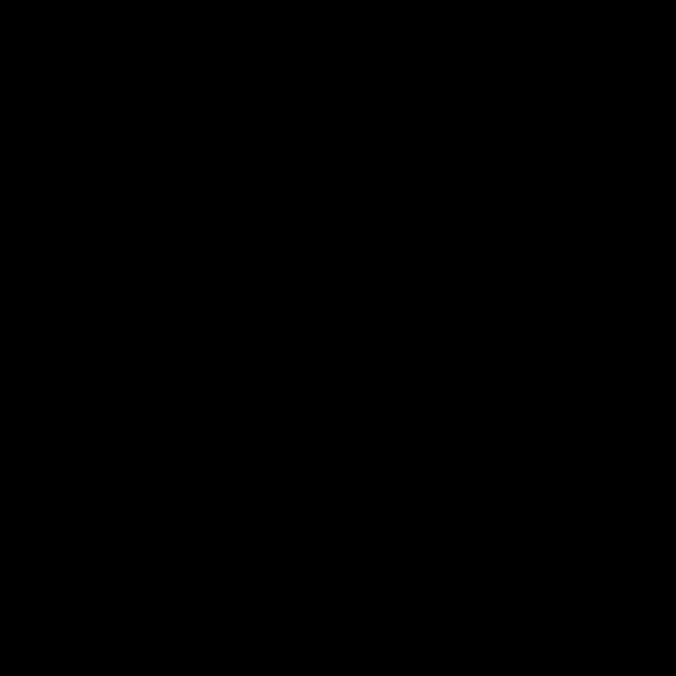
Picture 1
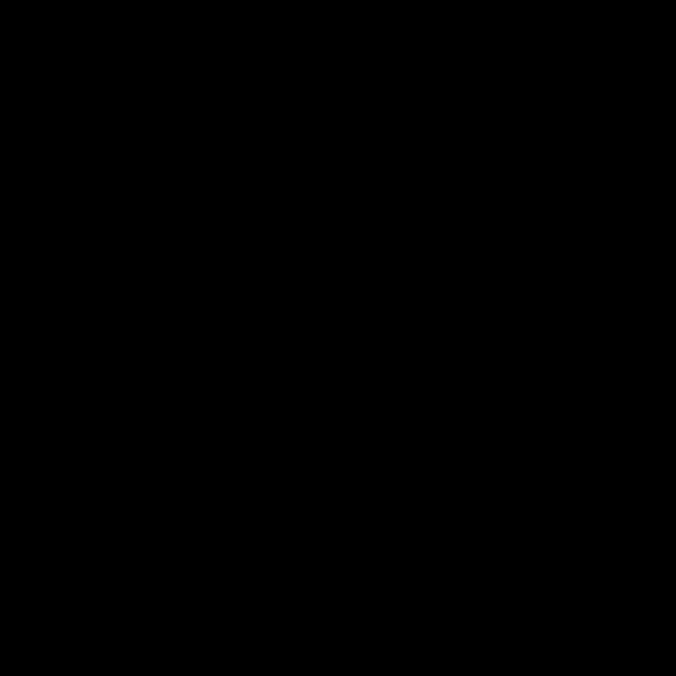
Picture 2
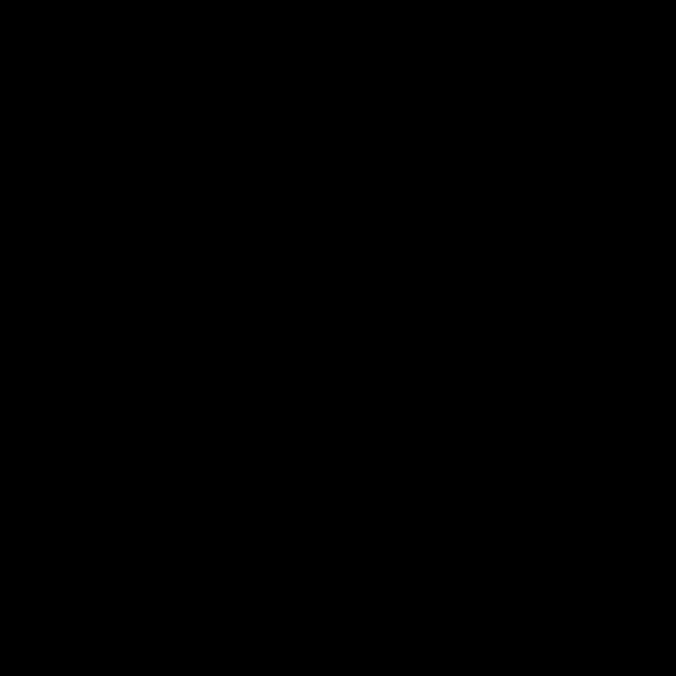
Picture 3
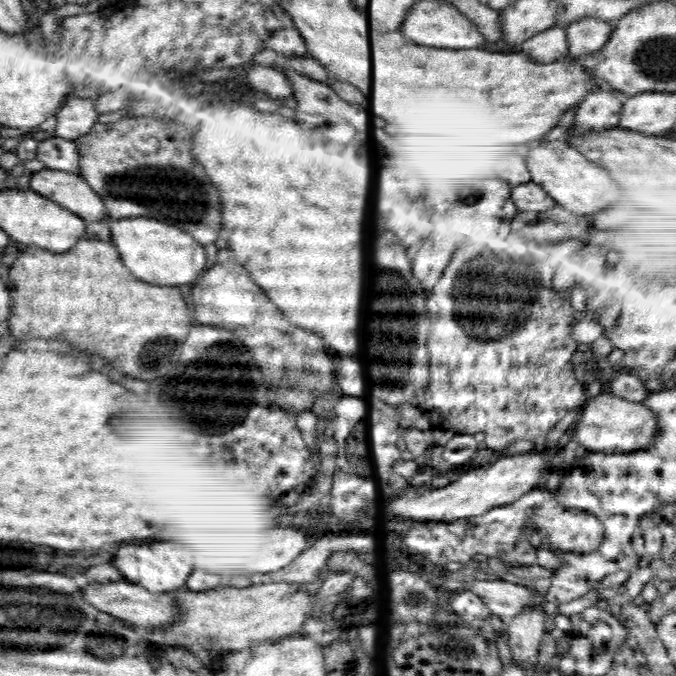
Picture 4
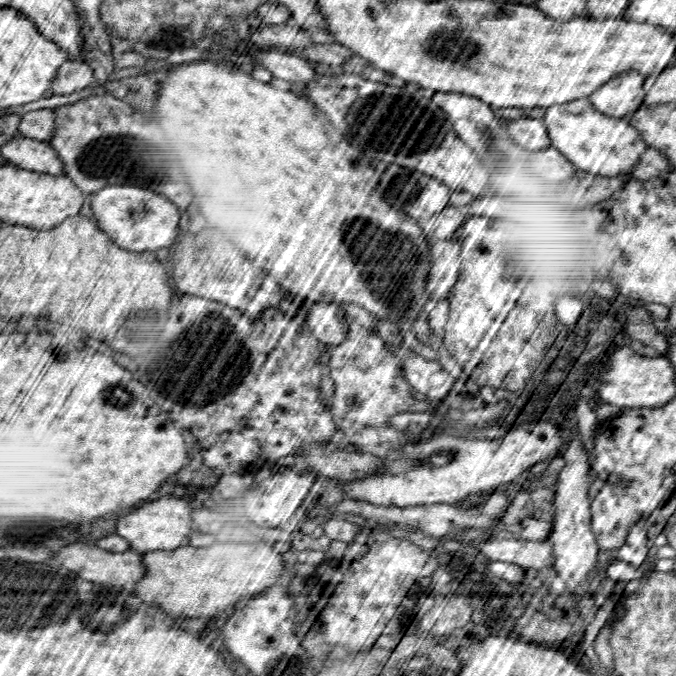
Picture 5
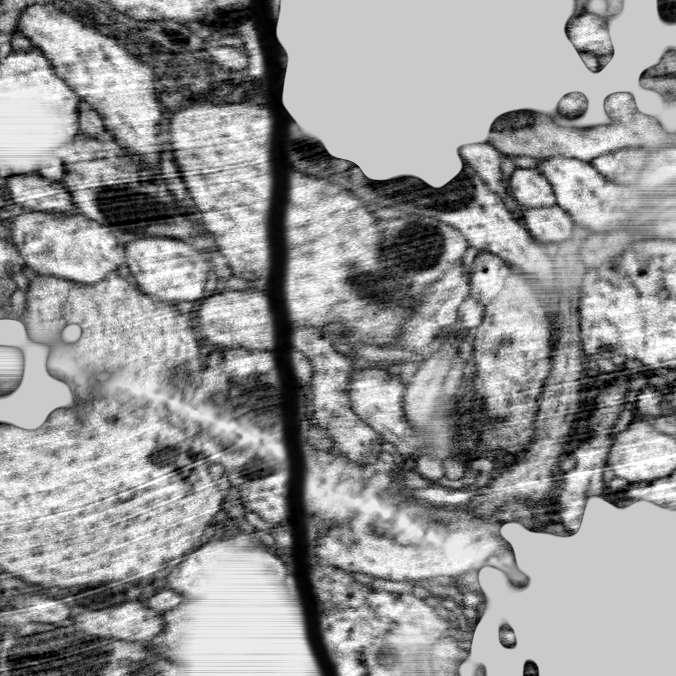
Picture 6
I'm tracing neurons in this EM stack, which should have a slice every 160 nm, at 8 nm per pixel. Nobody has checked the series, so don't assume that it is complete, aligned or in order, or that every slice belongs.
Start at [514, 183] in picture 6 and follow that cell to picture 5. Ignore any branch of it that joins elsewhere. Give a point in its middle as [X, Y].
[532, 133]

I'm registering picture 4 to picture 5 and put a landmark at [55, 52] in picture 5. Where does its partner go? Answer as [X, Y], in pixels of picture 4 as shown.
[53, 85]

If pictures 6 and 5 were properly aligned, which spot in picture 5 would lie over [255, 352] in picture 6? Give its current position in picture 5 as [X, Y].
[219, 306]

